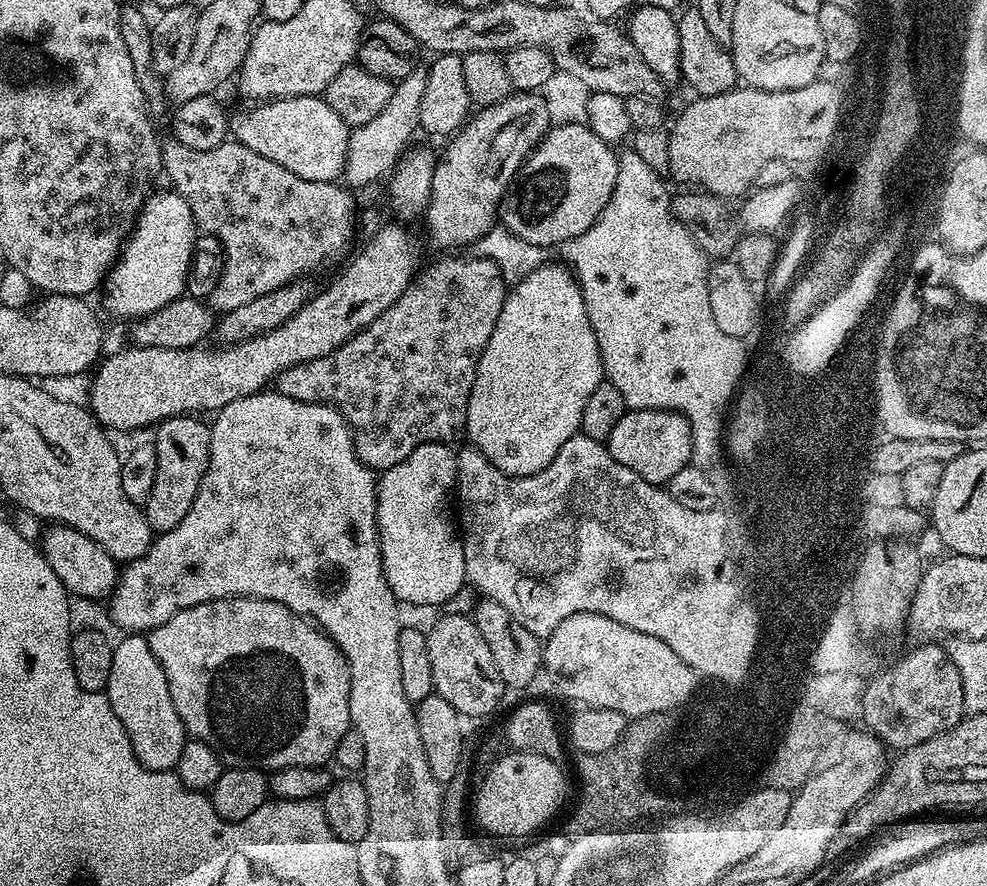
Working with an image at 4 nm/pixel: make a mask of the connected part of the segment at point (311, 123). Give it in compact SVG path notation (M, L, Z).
M291 96L285 100L269 100L255 105L253 112L240 112L230 120L230 132L240 148L254 150L278 166L314 182L335 181L344 170L344 155L348 149L347 124L330 110L320 96Z

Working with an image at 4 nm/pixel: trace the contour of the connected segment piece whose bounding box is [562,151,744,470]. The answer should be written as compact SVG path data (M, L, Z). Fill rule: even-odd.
M620 152L620 173L616 179L616 185L612 191L610 202L602 210L602 214L586 230L586 234L578 234L578 238L567 240L562 246L562 257L565 265L574 269L574 275L582 290L582 298L586 302L586 314L590 318L590 326L594 326L598 338L600 357L604 363L604 374L607 383L618 386L618 392L622 394L625 409L641 408L642 410L670 410L680 412L688 419L688 425L692 431L692 459L691 463L697 468L711 469L711 464L722 456L722 441L725 439L726 413L737 395L736 387L740 384L740 375L744 372L744 348L739 339L730 334L722 334L718 330L718 322L714 322L714 314L710 310L710 260L705 256L704 251L694 242L694 238L674 218L672 213L672 196L664 185L665 177L655 172L642 157L636 152Z

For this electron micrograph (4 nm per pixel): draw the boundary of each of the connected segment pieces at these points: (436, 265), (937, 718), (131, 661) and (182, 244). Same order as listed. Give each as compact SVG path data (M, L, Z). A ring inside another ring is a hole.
M464 254L445 255L448 256L445 260L434 261L425 272L423 269L413 279L410 287L398 298L398 302L394 302L394 306L390 306L390 310L386 310L378 318L374 318L374 322L370 322L370 326L366 326L358 334L354 334L338 350L334 350L317 360L287 368L274 381L275 391L280 392L283 396L289 396L307 404L331 404L332 407L339 408L345 422L348 423L348 427L354 433L356 457L367 468L371 468L377 473L385 472L390 466L398 466L398 462L402 462L402 458L406 458L414 450L418 450L418 446L423 444L451 445L453 443L452 439L464 432L466 410L470 402L470 390L474 386L476 367L482 358L482 350L486 350L486 342L490 342L490 334L494 334L498 314L502 314L502 306L506 295L506 281L500 272L500 268L493 260L487 260L486 257L475 254L460 255Z
M920 642L917 648L912 648L900 661L897 662L893 668L886 667L881 671L865 688L865 693L862 694L862 714L859 719L862 721L863 727L867 729L873 736L881 741L884 746L889 749L896 748L895 750L903 750L905 748L913 748L922 742L930 742L930 738L938 738L938 734L942 734L946 730L950 730L954 726L958 726L958 722L963 720L966 713L964 711L964 703L962 702L962 678L958 674L958 666L954 666L954 662L950 662L947 651L943 647L940 648L939 643L936 642Z
M124 634L121 640L115 641L112 653L114 662L110 665L110 682L106 695L110 706L114 706L114 714L118 714L118 722L126 726L126 734L134 746L134 754L142 766L152 772L170 772L175 769L178 758L182 758L186 733L182 718L178 718L178 710L174 710L174 698L170 698L170 686L166 682L166 670L150 650L147 635Z
M156 190L149 195L134 221L120 259L102 285L104 304L116 316L149 316L185 295L198 229L194 214L190 214L190 206L186 206L186 198L174 190L167 191Z

